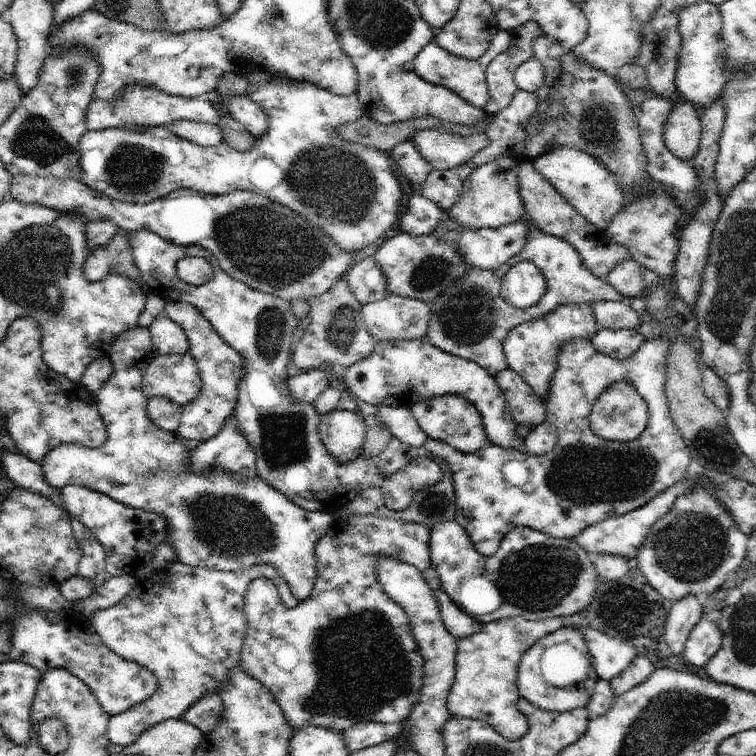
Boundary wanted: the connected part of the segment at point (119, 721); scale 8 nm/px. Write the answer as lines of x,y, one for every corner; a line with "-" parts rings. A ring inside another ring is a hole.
174,562
166,569
158,569
150,579
138,579
132,590
106,610
92,614
88,626
99,634
102,642
118,656
140,666
146,667
158,681
158,688
144,702
110,717
105,736
110,743
128,746
139,738
139,733
152,728
164,720
178,719
198,700
207,695
220,695
226,687
229,673
240,667
241,653
244,647
247,622
245,608
246,588
258,578
270,580
278,590
282,603
288,608
295,608
298,601
290,591
288,584
271,565
254,565
242,571
216,571
206,567
194,567

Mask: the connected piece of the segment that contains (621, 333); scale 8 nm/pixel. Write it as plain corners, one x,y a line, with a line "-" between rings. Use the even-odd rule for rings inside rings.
600,329
591,339
595,351
619,360
635,354
645,341
646,338
636,329

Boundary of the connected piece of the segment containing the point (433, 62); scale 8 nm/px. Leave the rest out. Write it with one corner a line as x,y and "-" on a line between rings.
499,31
493,43
489,47
489,50
478,59
466,59
450,54
446,50
443,50
433,40
424,48
415,59
414,71
425,82
432,85
439,85
449,90
452,90
459,98
462,98
464,102
468,102
470,106
474,108
480,108
482,110
489,102
490,94
488,84
486,83
486,72
488,66
506,50
511,48
511,44
514,42
512,33
508,31

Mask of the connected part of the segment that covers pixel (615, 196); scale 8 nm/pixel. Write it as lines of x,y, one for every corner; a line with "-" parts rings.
556,147
533,160
533,168
565,199
577,213
599,230
606,231
612,218
625,206
616,178
596,158
574,147

